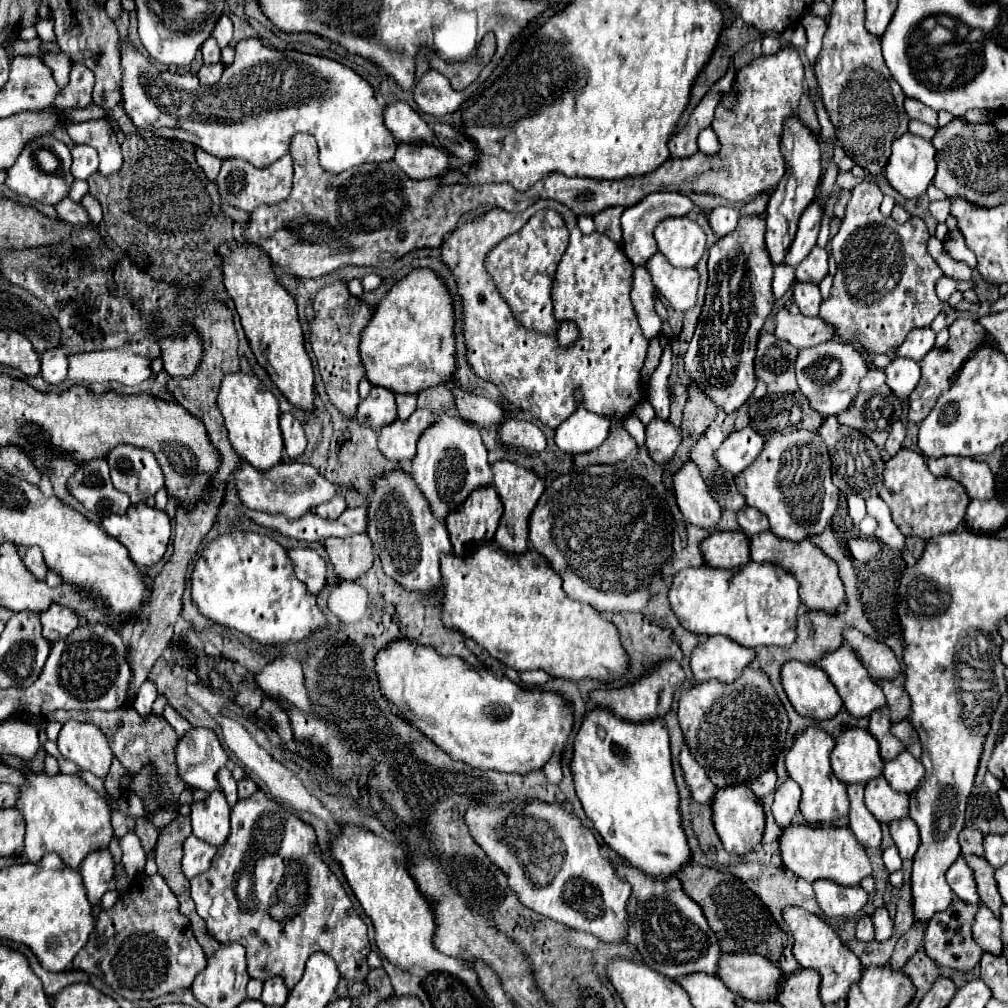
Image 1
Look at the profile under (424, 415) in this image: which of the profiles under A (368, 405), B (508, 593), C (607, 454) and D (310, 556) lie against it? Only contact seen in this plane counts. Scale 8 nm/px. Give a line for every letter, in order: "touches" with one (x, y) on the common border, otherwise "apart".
A: touches (388, 424)
B: apart
C: apart
D: apart

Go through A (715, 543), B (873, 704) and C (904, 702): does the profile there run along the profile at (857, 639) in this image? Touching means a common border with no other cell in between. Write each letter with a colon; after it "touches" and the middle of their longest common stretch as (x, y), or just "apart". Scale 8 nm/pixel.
A: apart
B: touches (860, 661)
C: touches (887, 679)

